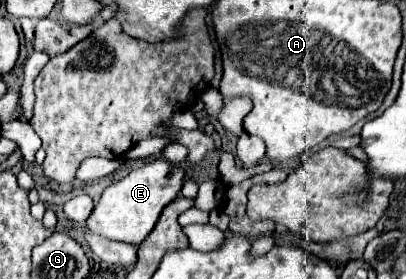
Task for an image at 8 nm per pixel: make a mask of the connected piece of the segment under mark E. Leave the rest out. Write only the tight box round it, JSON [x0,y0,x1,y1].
[86,157,186,245]

